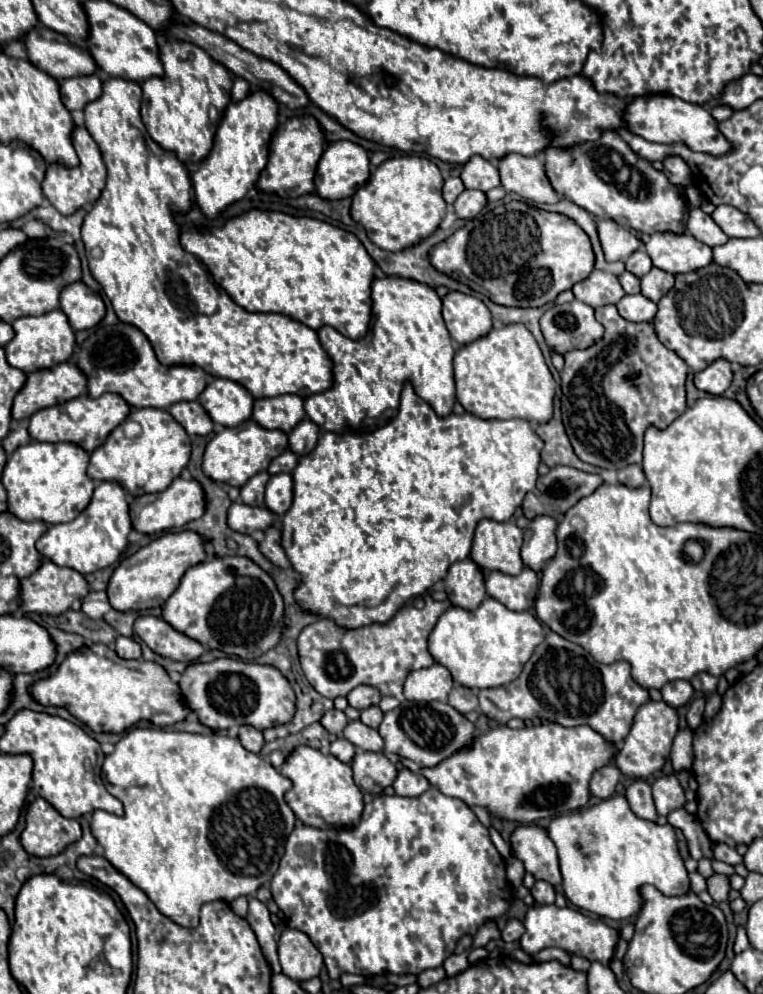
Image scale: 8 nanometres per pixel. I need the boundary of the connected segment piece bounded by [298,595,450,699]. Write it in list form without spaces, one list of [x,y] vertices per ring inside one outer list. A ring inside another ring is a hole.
[[[424,595],[422,609],[402,607],[386,625],[370,625],[354,631],[338,627],[332,619],[320,619],[308,625],[298,637],[298,655],[306,679],[328,699],[346,697],[358,685],[372,685],[382,695],[400,695],[410,671],[434,665],[426,649],[426,639],[448,605],[448,601],[436,601],[432,595]]]

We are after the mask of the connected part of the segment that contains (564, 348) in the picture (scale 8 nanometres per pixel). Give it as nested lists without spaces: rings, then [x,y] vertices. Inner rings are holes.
[[[576,299],[550,307],[540,319],[540,329],[546,345],[560,355],[574,349],[588,349],[604,335],[604,327],[596,321],[594,309]]]

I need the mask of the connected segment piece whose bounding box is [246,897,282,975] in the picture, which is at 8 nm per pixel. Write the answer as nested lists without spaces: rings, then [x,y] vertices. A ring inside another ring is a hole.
[[[248,897],[248,915],[246,915],[246,921],[250,923],[252,931],[256,933],[256,939],[260,943],[260,947],[262,947],[262,953],[264,953],[264,957],[268,961],[268,967],[270,967],[272,975],[278,975],[282,969],[280,969],[280,963],[278,963],[278,955],[276,955],[274,925],[270,921],[270,911],[256,897]]]

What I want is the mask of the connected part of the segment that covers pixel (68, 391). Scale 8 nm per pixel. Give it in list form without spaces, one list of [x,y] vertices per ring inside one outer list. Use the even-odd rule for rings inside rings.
[[[60,363],[58,367],[34,371],[26,377],[24,387],[14,397],[12,419],[22,421],[40,409],[66,403],[86,393],[86,377],[74,363]]]

